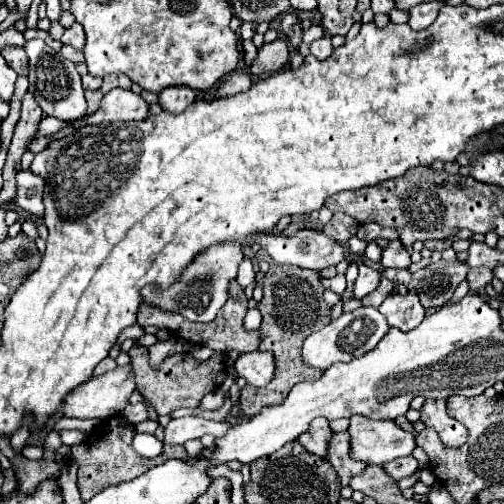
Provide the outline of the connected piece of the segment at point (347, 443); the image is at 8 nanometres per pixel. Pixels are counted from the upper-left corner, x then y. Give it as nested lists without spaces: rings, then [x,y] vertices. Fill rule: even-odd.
[[[335,433],[333,441],[329,441],[329,463],[339,473],[341,485],[349,485],[351,477],[365,471],[367,463],[351,459],[351,439],[349,433]]]

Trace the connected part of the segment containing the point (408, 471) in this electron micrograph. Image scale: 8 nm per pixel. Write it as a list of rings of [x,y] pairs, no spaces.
[[[401,457],[401,459],[393,459],[393,461],[389,461],[389,463],[385,463],[383,465],[383,469],[393,477],[393,479],[403,479],[403,477],[409,477],[409,475],[413,475],[417,469],[419,469],[419,465],[417,465],[417,461],[415,461],[415,457]]]

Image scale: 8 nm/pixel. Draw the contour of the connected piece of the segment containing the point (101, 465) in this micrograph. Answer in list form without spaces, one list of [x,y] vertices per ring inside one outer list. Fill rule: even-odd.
[[[109,433],[107,439],[103,439],[103,443],[95,449],[91,449],[91,441],[87,443],[81,443],[79,447],[71,447],[71,455],[69,455],[69,461],[75,461],[77,459],[77,465],[79,465],[79,491],[81,491],[81,499],[83,501],[89,501],[91,497],[95,497],[101,489],[107,489],[109,485],[117,485],[121,481],[127,481],[127,479],[135,479],[139,477],[141,473],[149,471],[151,467],[159,465],[159,463],[165,463],[167,459],[185,459],[187,453],[183,451],[183,445],[167,445],[165,443],[165,451],[155,457],[155,459],[147,459],[147,457],[141,457],[133,447],[131,447],[131,440],[133,435],[129,435],[129,439],[125,439],[123,435],[115,435],[115,433]]]

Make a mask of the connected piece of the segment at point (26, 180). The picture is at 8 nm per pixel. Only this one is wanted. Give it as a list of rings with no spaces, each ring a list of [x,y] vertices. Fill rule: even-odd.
[[[19,171],[17,183],[17,207],[33,213],[35,217],[43,217],[45,179],[31,171]]]

